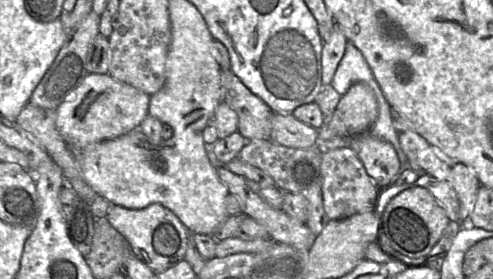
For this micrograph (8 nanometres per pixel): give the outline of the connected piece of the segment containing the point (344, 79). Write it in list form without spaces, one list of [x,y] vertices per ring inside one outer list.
[[[347,41],[344,56],[331,84],[338,93],[344,95],[350,86],[357,82],[368,84],[373,91],[380,88],[361,51],[352,42]]]

